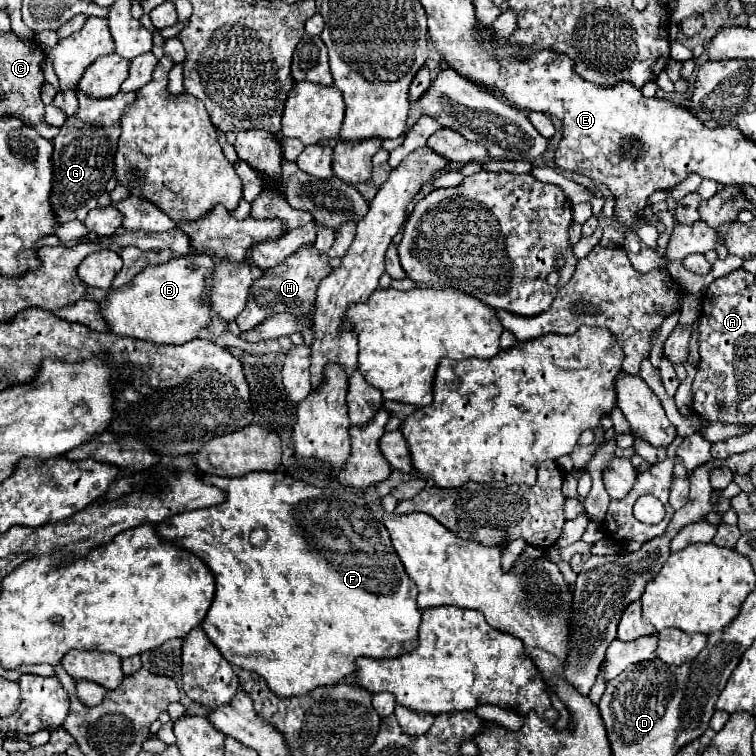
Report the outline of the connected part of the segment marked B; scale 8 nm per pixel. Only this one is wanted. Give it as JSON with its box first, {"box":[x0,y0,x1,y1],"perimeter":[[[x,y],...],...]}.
{"box":[101,255,213,345],"perimeter":[[[213,255],[175,257],[163,265],[149,265],[127,287],[115,289],[107,301],[101,303],[101,313],[117,335],[135,337],[141,341],[165,345],[187,343],[205,329],[213,311],[209,311],[209,285],[213,285]]]}

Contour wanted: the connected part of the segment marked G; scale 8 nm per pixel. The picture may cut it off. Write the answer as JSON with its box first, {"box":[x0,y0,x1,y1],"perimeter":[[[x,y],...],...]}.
{"box":[51,91,137,225],"perimeter":[[[77,91],[79,109],[73,117],[69,117],[61,133],[53,139],[55,151],[53,151],[53,193],[51,203],[57,213],[57,225],[63,225],[67,221],[79,219],[83,221],[91,209],[97,207],[97,199],[105,193],[107,181],[113,177],[113,157],[117,151],[117,141],[121,133],[121,113],[127,105],[131,105],[133,99],[137,99],[137,93],[123,93],[119,91],[111,99],[89,99],[83,93]]]}

